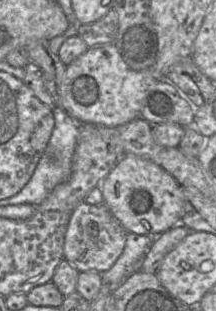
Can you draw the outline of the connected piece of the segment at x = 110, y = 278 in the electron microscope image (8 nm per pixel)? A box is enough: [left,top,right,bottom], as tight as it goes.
[101,233,156,291]

